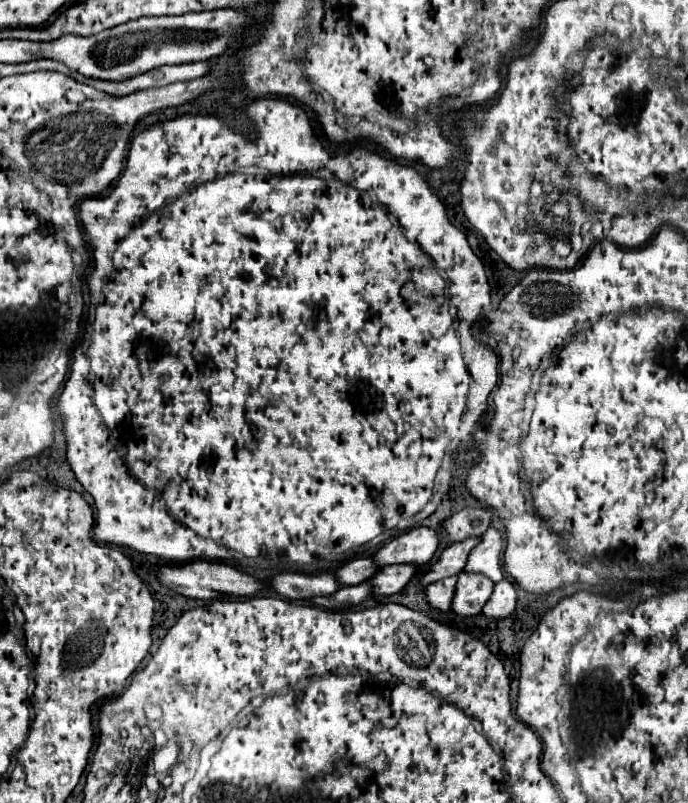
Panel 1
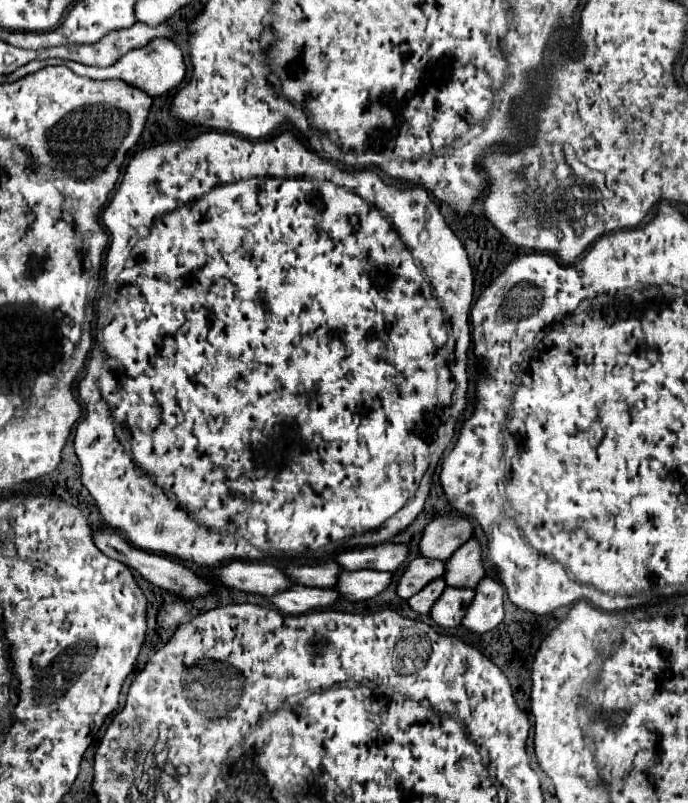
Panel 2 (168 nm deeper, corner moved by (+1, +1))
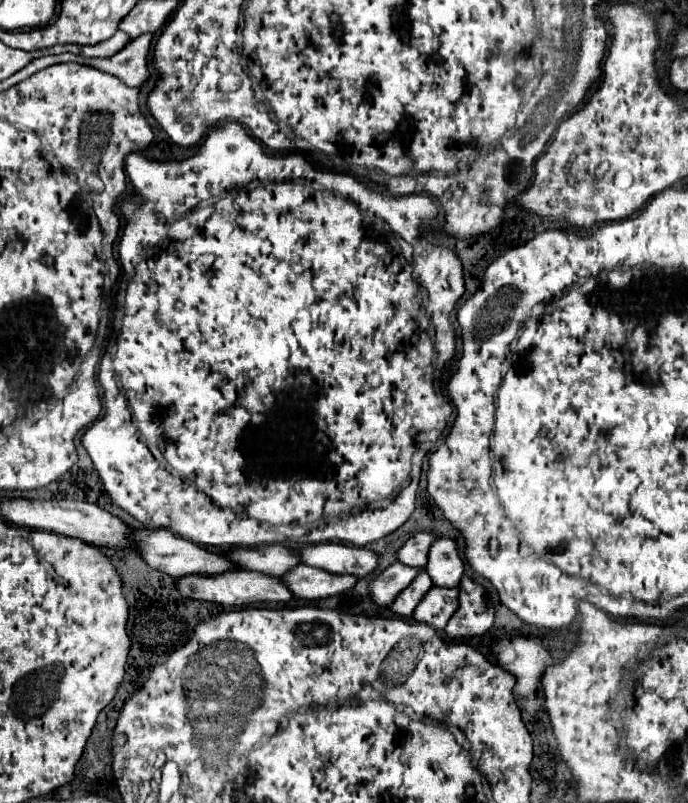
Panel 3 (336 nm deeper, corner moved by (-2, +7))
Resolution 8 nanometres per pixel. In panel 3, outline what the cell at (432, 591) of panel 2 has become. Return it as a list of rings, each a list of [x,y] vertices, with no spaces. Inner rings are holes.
[[[424,572],[424,574],[418,574],[412,582],[412,586],[408,586],[388,608],[396,614],[396,616],[404,616],[404,618],[410,618],[414,614],[414,608],[418,606],[418,602],[426,596],[426,590],[432,588],[432,580],[430,576]]]

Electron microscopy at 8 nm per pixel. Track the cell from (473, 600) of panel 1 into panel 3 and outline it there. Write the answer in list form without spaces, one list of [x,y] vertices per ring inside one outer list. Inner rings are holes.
[[[432,588],[416,606],[412,618],[426,622],[436,630],[444,630],[452,614],[458,610],[458,588]]]

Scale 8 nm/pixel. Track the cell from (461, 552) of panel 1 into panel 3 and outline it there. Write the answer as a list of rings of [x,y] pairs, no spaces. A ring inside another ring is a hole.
[[[392,564],[388,566],[372,584],[370,584],[370,594],[378,606],[388,606],[396,600],[396,596],[412,584],[416,574],[424,572],[424,568],[412,568],[404,564]]]

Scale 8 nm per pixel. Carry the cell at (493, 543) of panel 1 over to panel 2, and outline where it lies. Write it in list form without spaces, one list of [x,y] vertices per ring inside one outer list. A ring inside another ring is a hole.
[[[475,538],[467,540],[461,548],[453,552],[453,556],[445,562],[443,580],[453,588],[475,588],[477,582],[485,576],[485,568],[481,564],[481,548]]]

